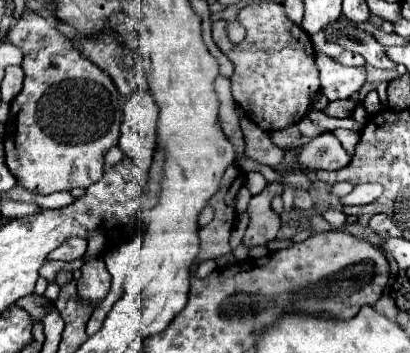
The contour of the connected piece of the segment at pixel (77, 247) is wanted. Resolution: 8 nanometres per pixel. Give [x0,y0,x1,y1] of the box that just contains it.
[48,239,86,261]

